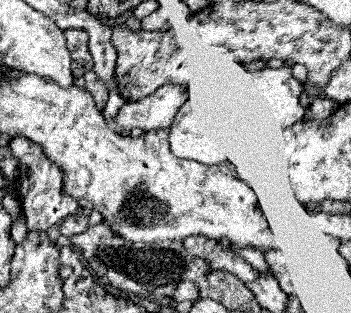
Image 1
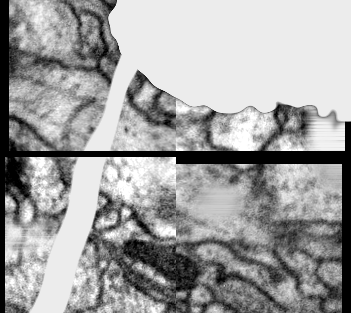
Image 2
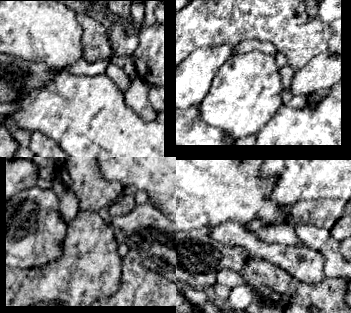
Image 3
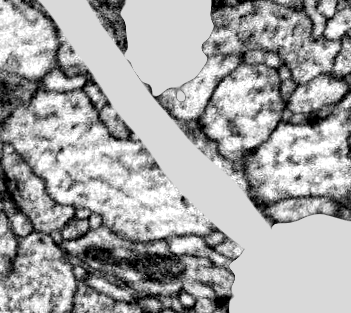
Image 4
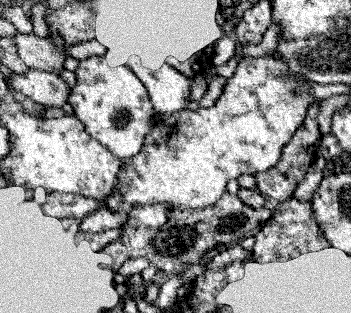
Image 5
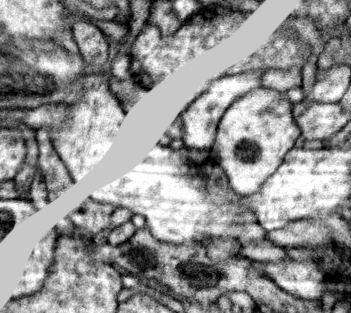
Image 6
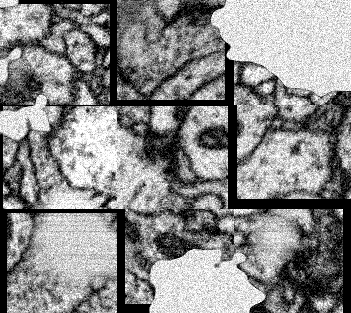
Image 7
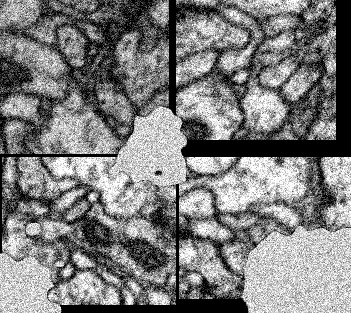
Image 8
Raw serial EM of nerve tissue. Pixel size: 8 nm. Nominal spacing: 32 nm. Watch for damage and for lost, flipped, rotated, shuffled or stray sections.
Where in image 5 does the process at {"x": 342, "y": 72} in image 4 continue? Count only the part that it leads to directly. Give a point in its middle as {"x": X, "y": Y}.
{"x": 3, "y": 49}

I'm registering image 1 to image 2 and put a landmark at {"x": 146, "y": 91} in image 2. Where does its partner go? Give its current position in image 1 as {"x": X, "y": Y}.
{"x": 111, "y": 104}

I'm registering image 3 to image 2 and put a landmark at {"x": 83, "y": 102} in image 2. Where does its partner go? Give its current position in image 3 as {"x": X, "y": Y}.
{"x": 95, "y": 109}

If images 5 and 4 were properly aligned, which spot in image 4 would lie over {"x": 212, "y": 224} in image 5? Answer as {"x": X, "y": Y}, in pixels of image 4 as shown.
{"x": 118, "y": 253}

